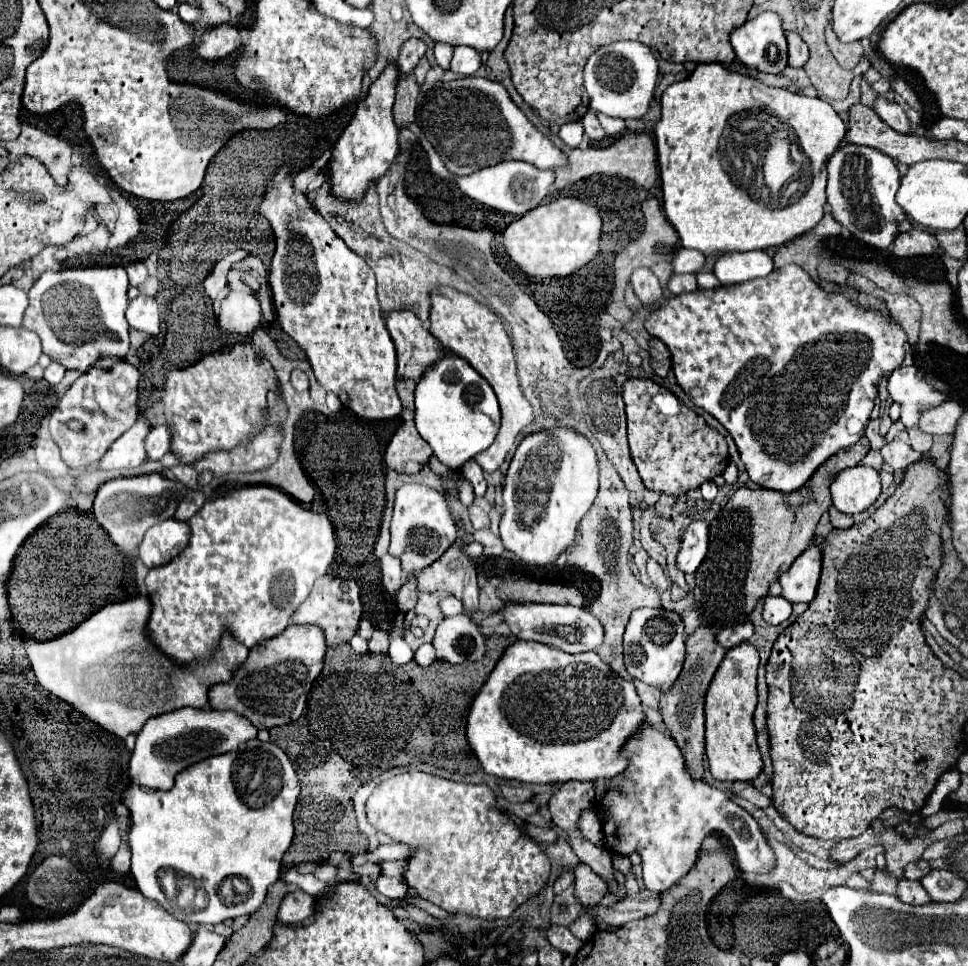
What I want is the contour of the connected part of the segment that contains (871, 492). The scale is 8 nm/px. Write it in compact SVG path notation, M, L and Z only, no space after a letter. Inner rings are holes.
M869 466L843 470L831 484L833 506L843 514L865 512L881 494L879 472Z

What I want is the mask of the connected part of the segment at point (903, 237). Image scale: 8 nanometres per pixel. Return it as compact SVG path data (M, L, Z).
M911 228L909 232L899 234L893 242L893 254L899 258L929 256L929 254L937 252L937 248L939 248L939 244L937 244L935 236L927 230L919 230L919 228Z

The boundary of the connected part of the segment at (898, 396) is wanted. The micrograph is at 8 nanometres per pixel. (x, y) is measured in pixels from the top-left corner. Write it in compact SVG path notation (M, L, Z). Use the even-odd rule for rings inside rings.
M899 366L893 370L887 388L891 398L901 404L901 422L907 428L917 426L925 410L949 400L947 384L931 374L923 374L917 366Z

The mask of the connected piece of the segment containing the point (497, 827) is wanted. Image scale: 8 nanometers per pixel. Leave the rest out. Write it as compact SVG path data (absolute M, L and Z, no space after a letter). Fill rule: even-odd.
M414 765L389 769L369 782L372 781L375 782L375 788L365 804L367 820L379 832L415 850L409 858L403 880L417 896L433 904L441 904L441 908L449 914L465 912L471 918L497 920L509 918L523 902L541 894L545 888L551 876L549 856L533 840L525 838L521 828L497 808L495 794L487 784L473 786L453 782L418 771Z

